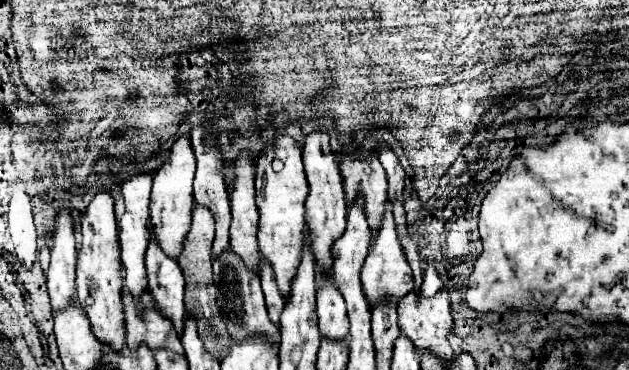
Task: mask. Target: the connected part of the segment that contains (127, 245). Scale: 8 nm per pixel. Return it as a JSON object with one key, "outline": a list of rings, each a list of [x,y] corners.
{"outline":[[[141,174],[141,176],[135,176],[127,182],[123,182],[121,192],[123,192],[123,200],[125,200],[125,214],[119,220],[119,226],[121,226],[119,242],[121,242],[121,260],[127,270],[125,288],[127,288],[127,292],[131,292],[131,296],[139,296],[139,292],[143,292],[143,288],[147,288],[147,270],[145,270],[143,256],[147,252],[147,240],[151,240],[151,236],[147,236],[151,174]]]}

